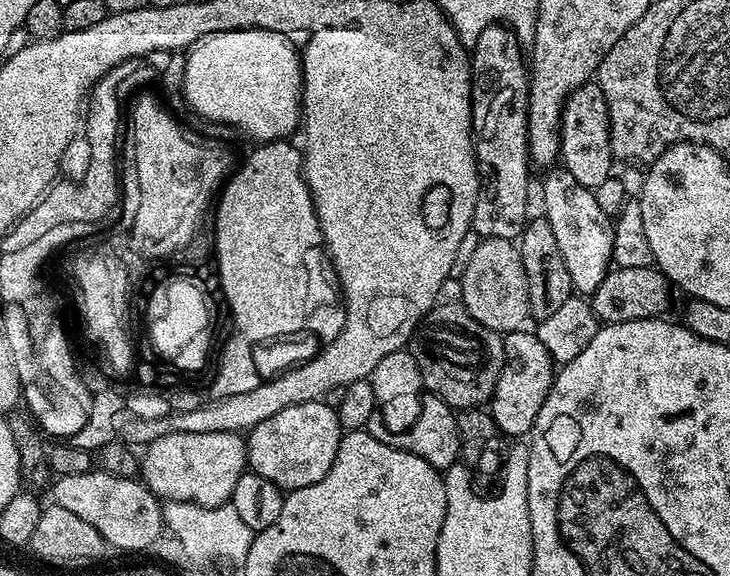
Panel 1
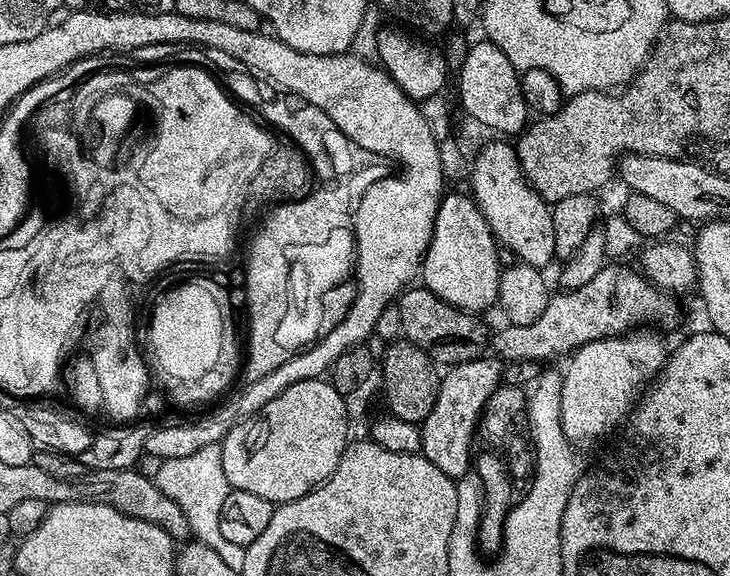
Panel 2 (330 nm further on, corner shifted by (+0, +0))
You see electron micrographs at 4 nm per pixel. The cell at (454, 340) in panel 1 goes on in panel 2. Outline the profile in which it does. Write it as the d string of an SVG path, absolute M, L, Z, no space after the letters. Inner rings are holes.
M423 286L405 288L398 297L398 303L402 310L403 339L424 350L437 365L461 364L467 360L481 359L485 355L490 344L490 331L480 321L483 319L479 315L455 308Z

